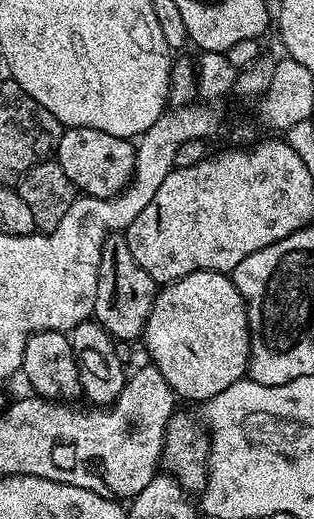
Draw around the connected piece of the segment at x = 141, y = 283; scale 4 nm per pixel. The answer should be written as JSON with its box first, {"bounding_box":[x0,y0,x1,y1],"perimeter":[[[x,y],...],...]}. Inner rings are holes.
{"bounding_box":[94,231,158,342],"perimeter":[[[120,231],[109,232],[102,247],[94,320],[117,342],[135,342],[143,334],[157,292],[158,282],[146,275],[134,255],[130,255],[127,236]]]}

